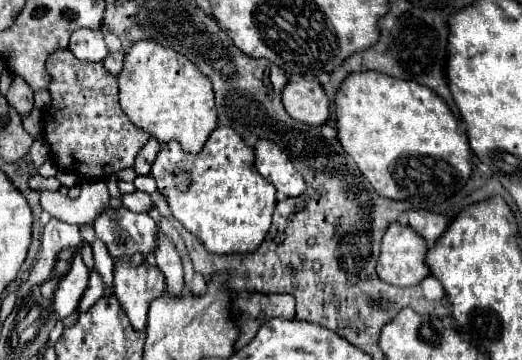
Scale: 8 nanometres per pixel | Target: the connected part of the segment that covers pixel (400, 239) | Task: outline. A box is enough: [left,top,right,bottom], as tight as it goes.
[376,221,430,285]

